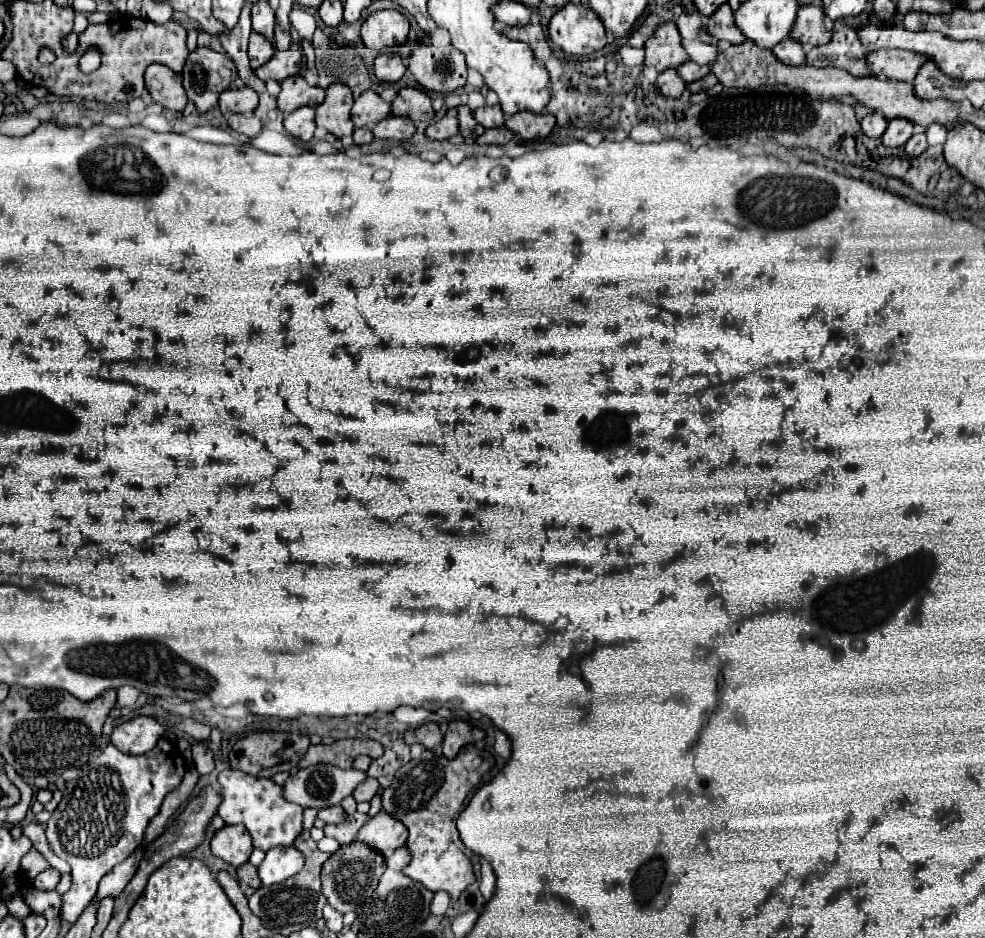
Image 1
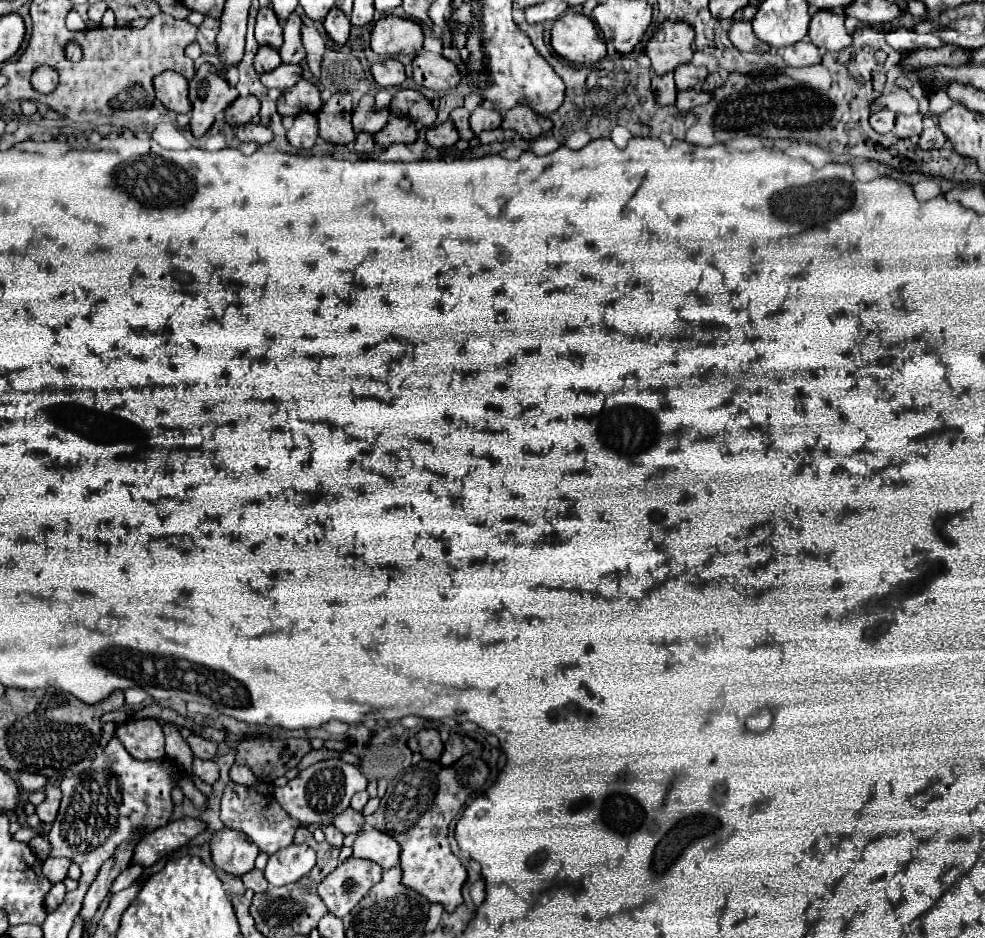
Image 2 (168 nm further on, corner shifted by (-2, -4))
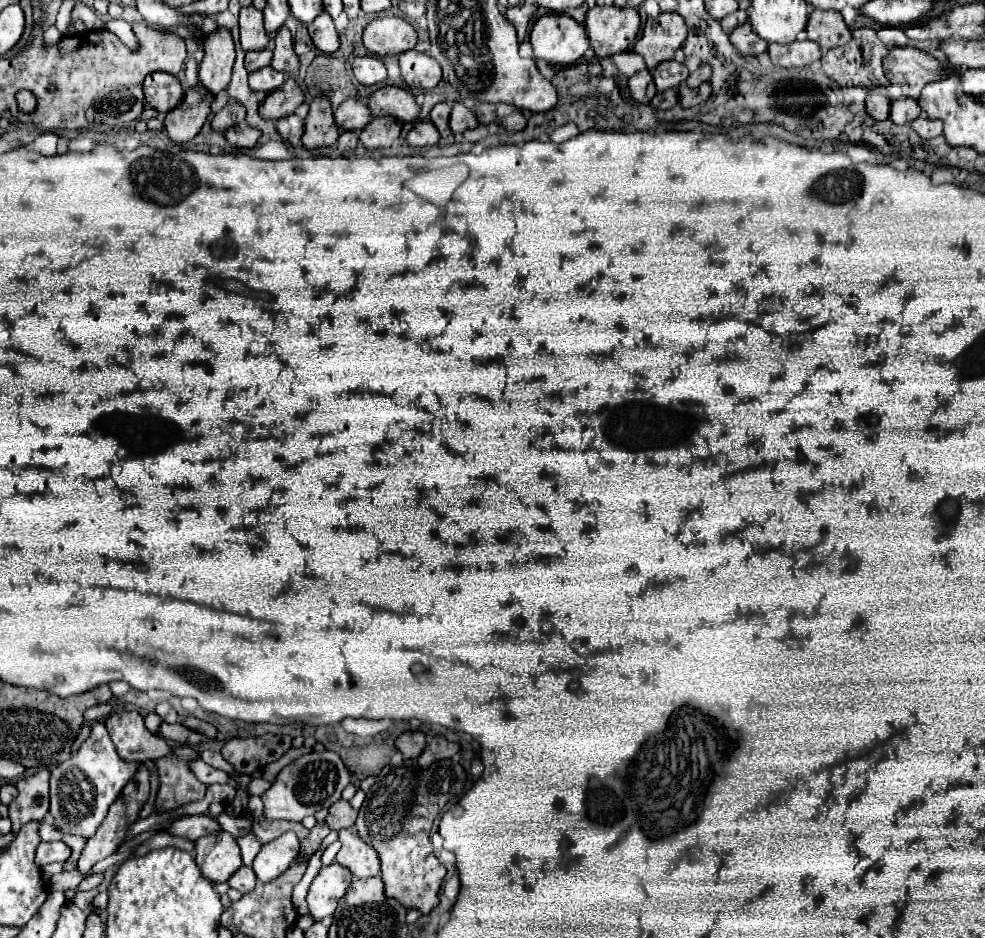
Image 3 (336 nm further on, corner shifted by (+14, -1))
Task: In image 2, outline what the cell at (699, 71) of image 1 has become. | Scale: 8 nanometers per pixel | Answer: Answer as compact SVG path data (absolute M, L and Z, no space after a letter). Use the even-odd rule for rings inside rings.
M686 63L686 65L680 65L674 69L674 81L680 91L698 87L706 79L706 75L708 75L706 67L696 67L692 63Z

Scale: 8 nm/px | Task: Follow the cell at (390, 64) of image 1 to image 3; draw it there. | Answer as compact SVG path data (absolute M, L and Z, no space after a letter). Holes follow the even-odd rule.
M378 56L352 58L352 72L362 86L374 86L386 80L386 66Z

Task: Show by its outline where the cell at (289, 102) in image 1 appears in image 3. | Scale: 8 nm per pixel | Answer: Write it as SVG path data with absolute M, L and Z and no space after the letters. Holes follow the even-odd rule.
M288 78L284 84L282 84L282 88L278 88L278 90L274 90L272 94L270 94L270 114L266 116L266 118L282 118L282 116L288 116L288 114L292 114L300 104L304 102L304 92L300 90L300 86L292 80L292 78Z

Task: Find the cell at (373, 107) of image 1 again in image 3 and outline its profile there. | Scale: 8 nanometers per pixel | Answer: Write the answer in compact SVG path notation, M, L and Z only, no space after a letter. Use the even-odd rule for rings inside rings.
M348 98L334 110L334 118L342 132L346 130L360 132L372 120L372 114L364 102L358 102L356 98Z

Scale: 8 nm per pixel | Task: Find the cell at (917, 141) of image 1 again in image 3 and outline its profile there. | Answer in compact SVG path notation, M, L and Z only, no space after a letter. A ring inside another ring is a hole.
M916 118L914 122L910 122L912 130L922 138L922 140L932 140L936 136L942 134L942 124L940 120L928 120L928 118Z

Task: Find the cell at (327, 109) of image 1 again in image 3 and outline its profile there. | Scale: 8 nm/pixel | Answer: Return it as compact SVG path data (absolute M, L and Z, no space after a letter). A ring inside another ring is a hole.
M318 96L310 102L310 112L306 116L302 144L312 150L320 146L332 146L340 136L340 130L334 122L332 104L326 96Z

